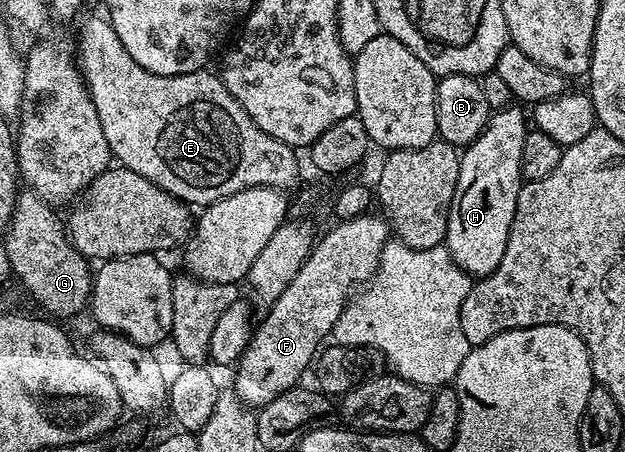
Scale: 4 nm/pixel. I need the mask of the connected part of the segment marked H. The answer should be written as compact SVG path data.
M517 106L496 109L496 111L490 115L489 121L485 123L484 130L475 137L472 142L464 145L463 151L461 152L459 182L455 182L455 198L451 202L451 210L449 211L449 217L447 218L447 234L445 235L443 247L451 254L451 258L454 262L471 278L480 278L487 274L491 274L499 266L499 262L503 262L503 250L507 250L507 238L511 234L511 222L515 218L515 206L517 205L519 190L523 183L521 179L521 155L523 154L523 138L527 131L527 116L526 113L524 116L520 110L522 111L522 109Z

